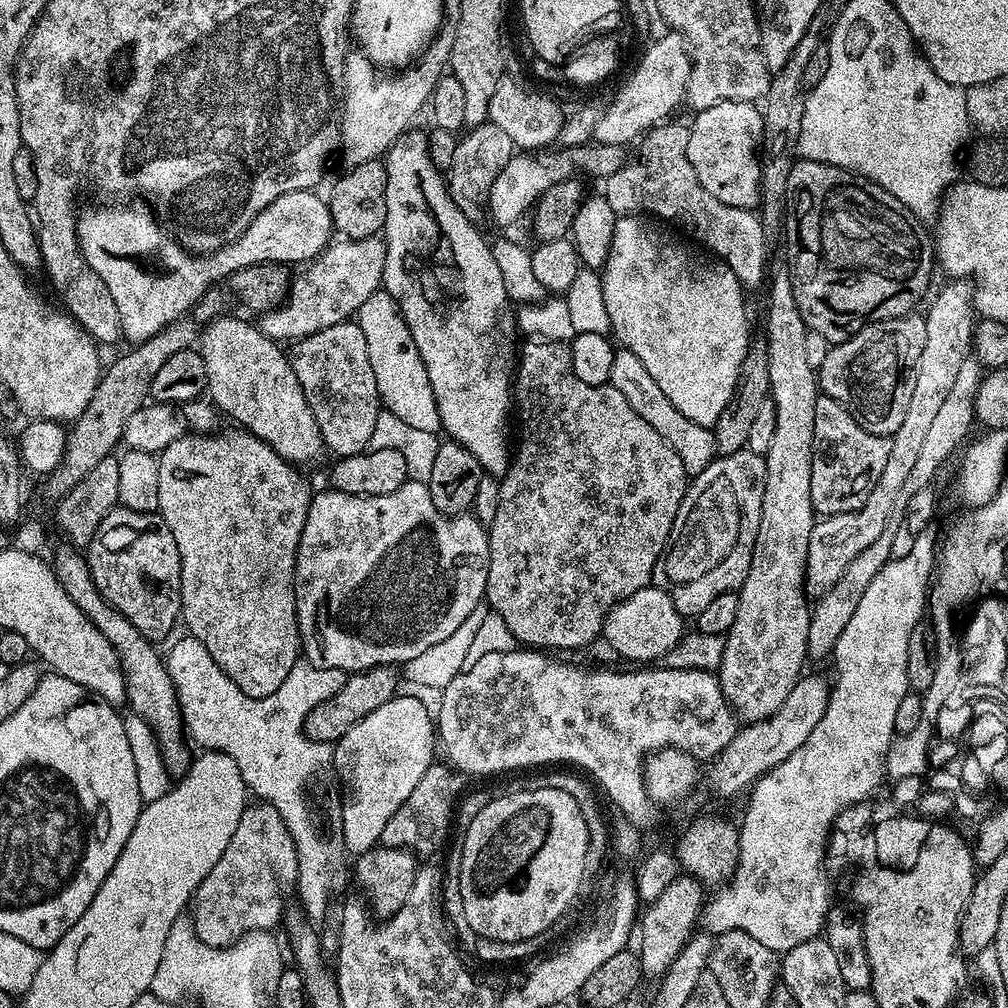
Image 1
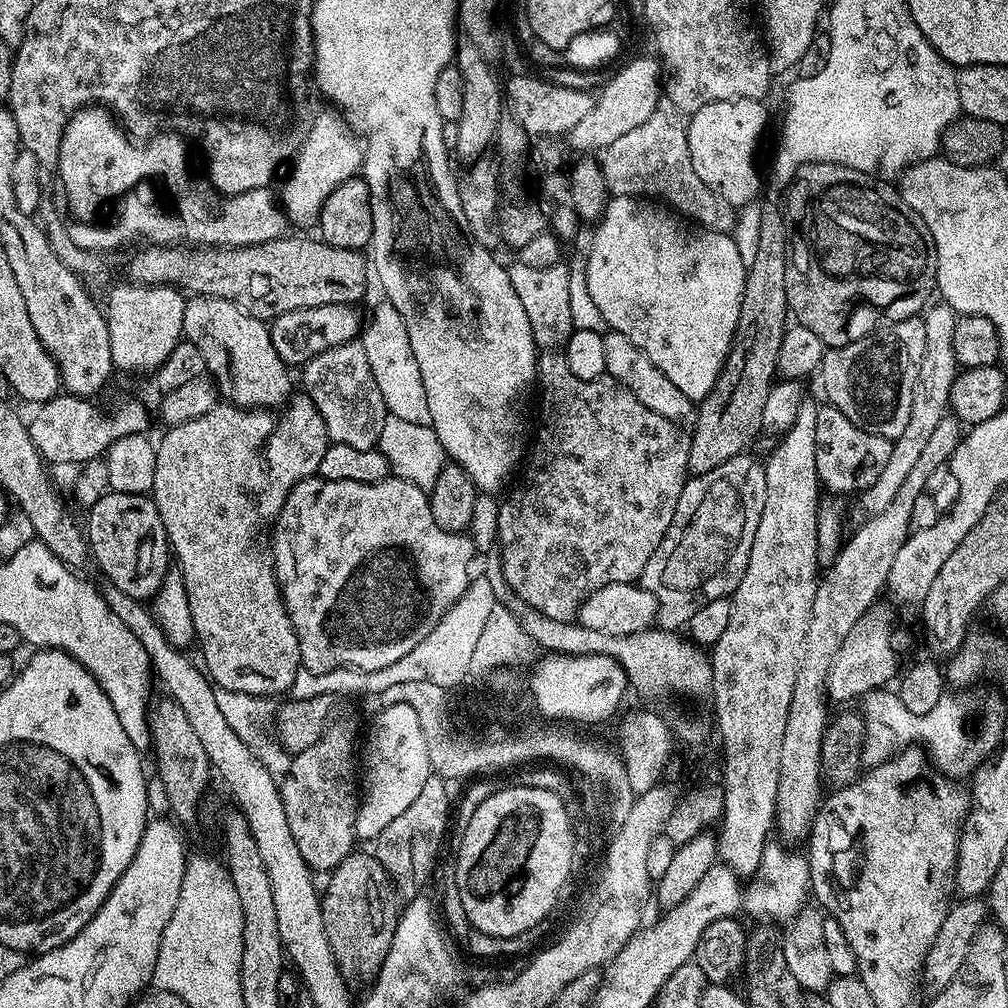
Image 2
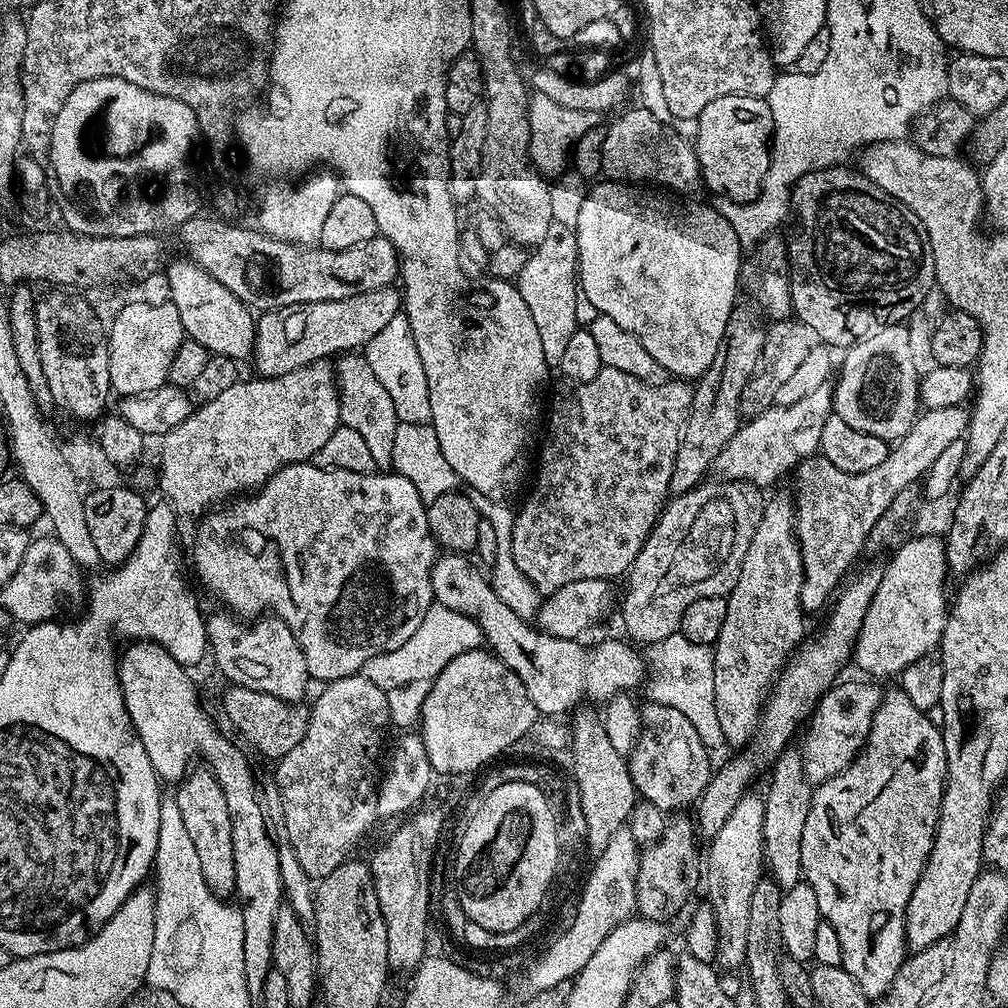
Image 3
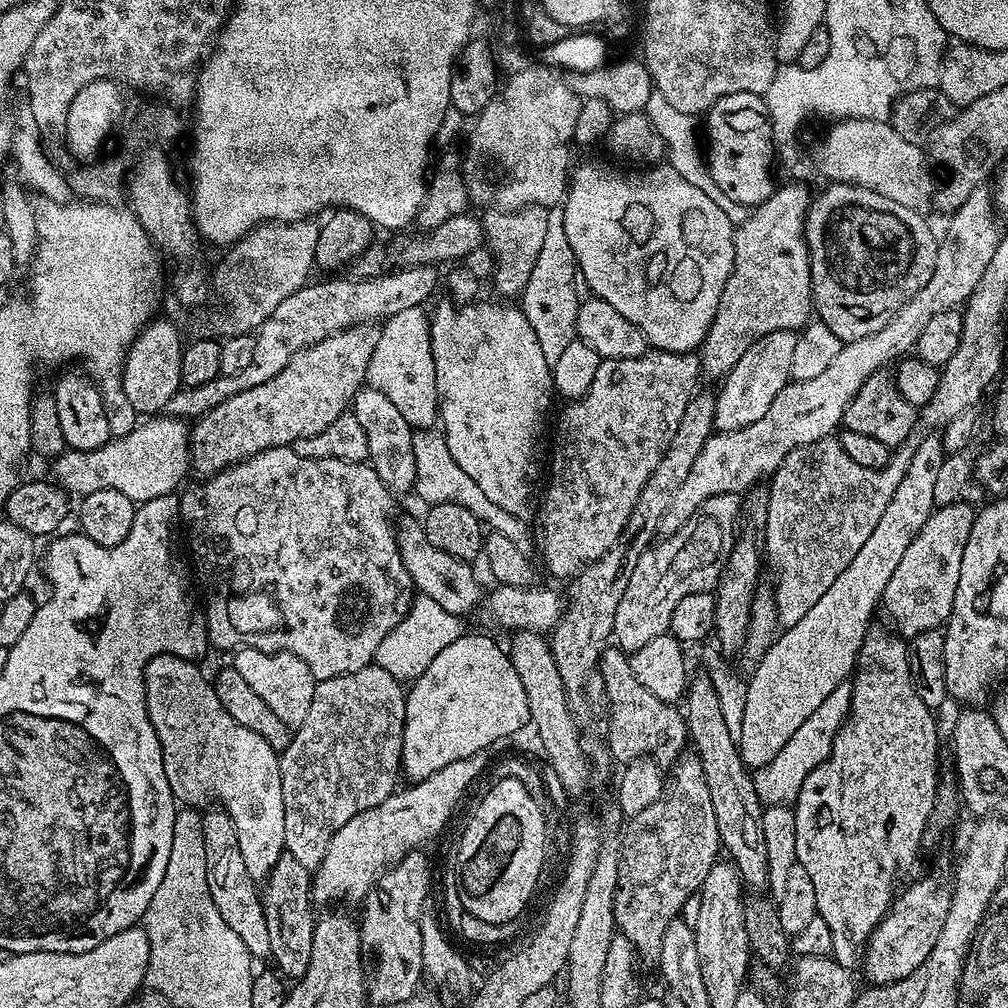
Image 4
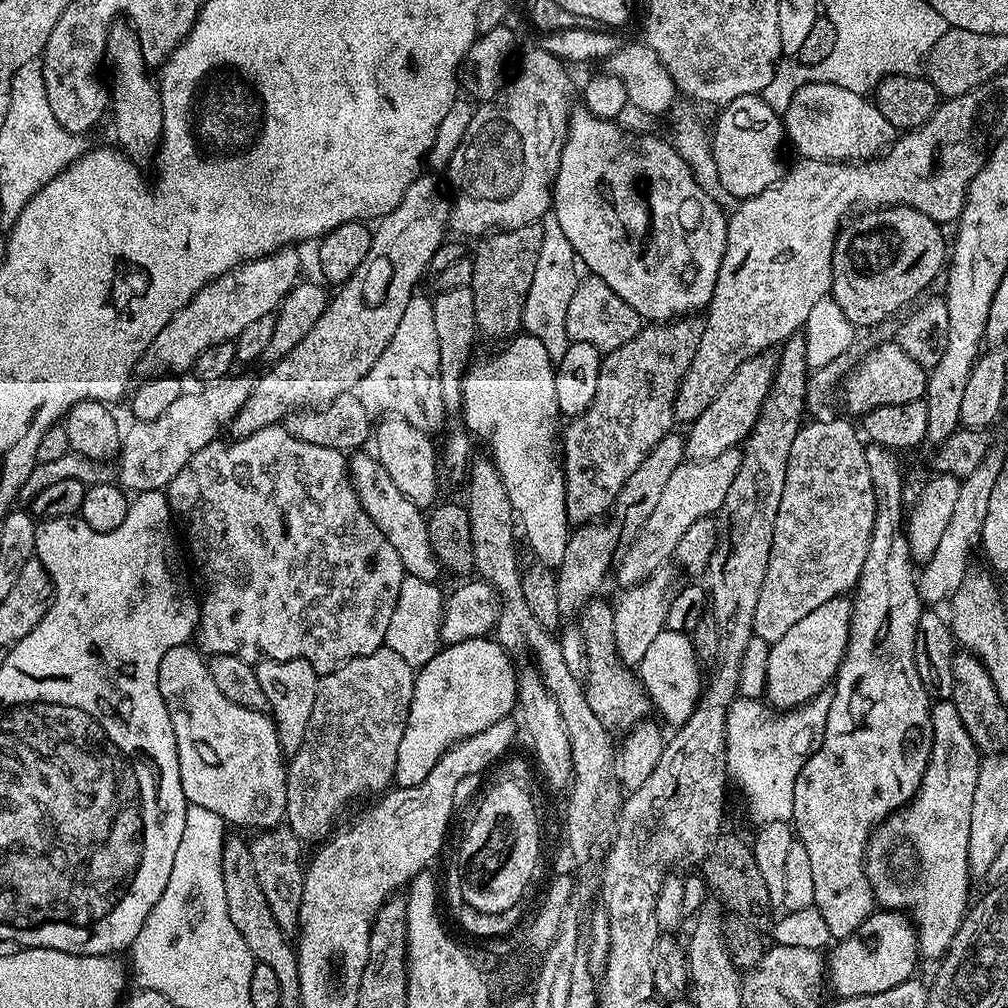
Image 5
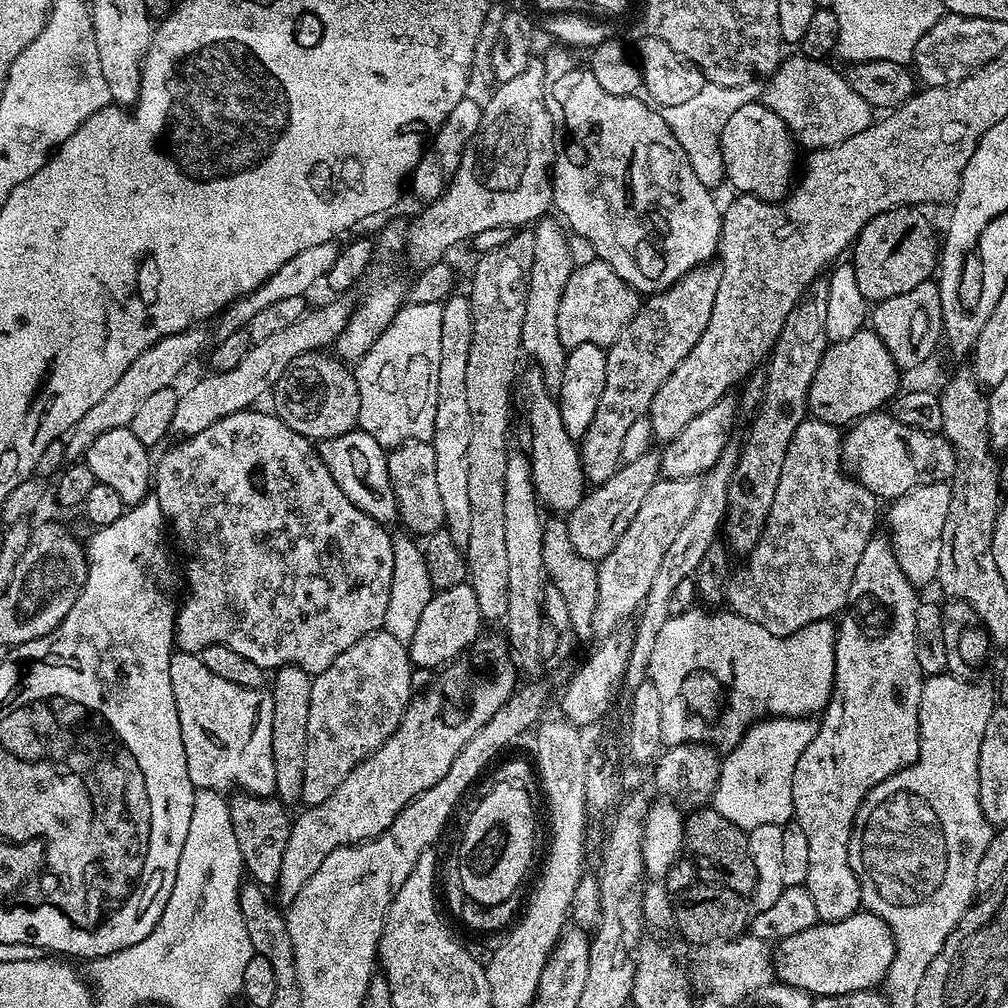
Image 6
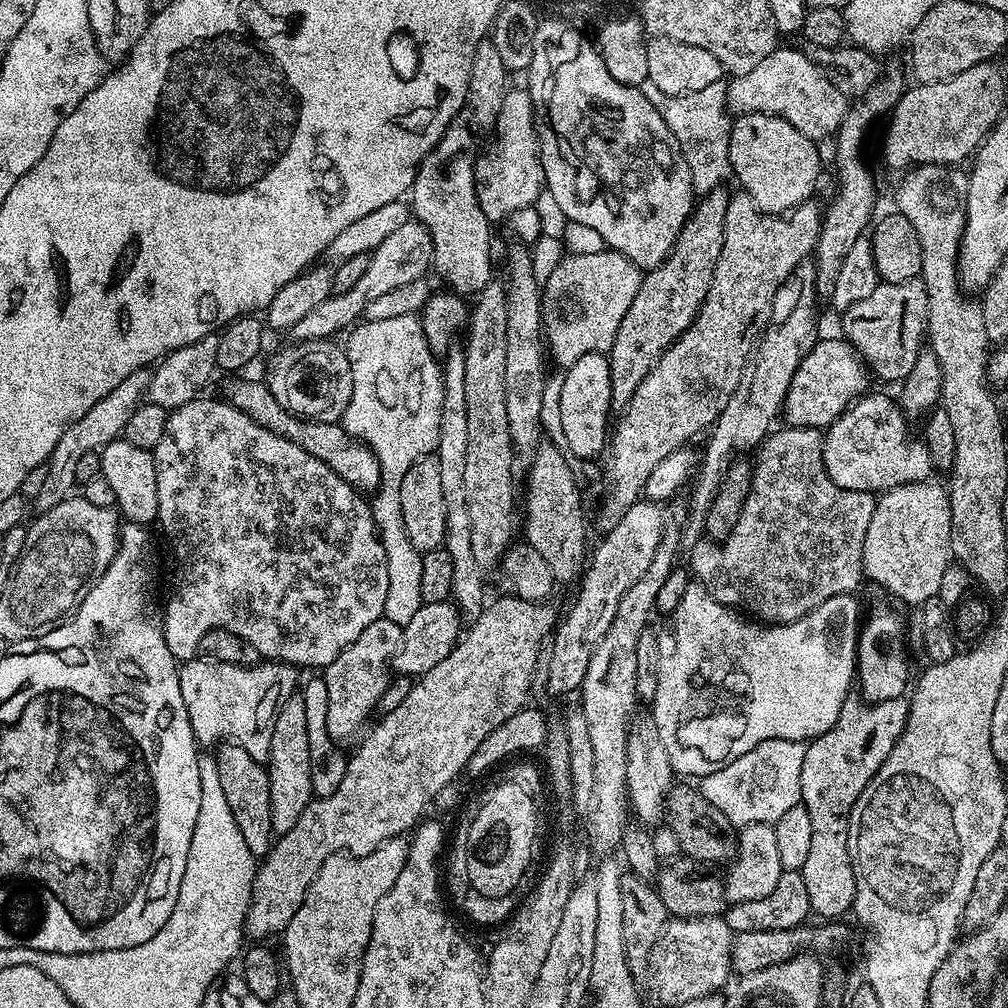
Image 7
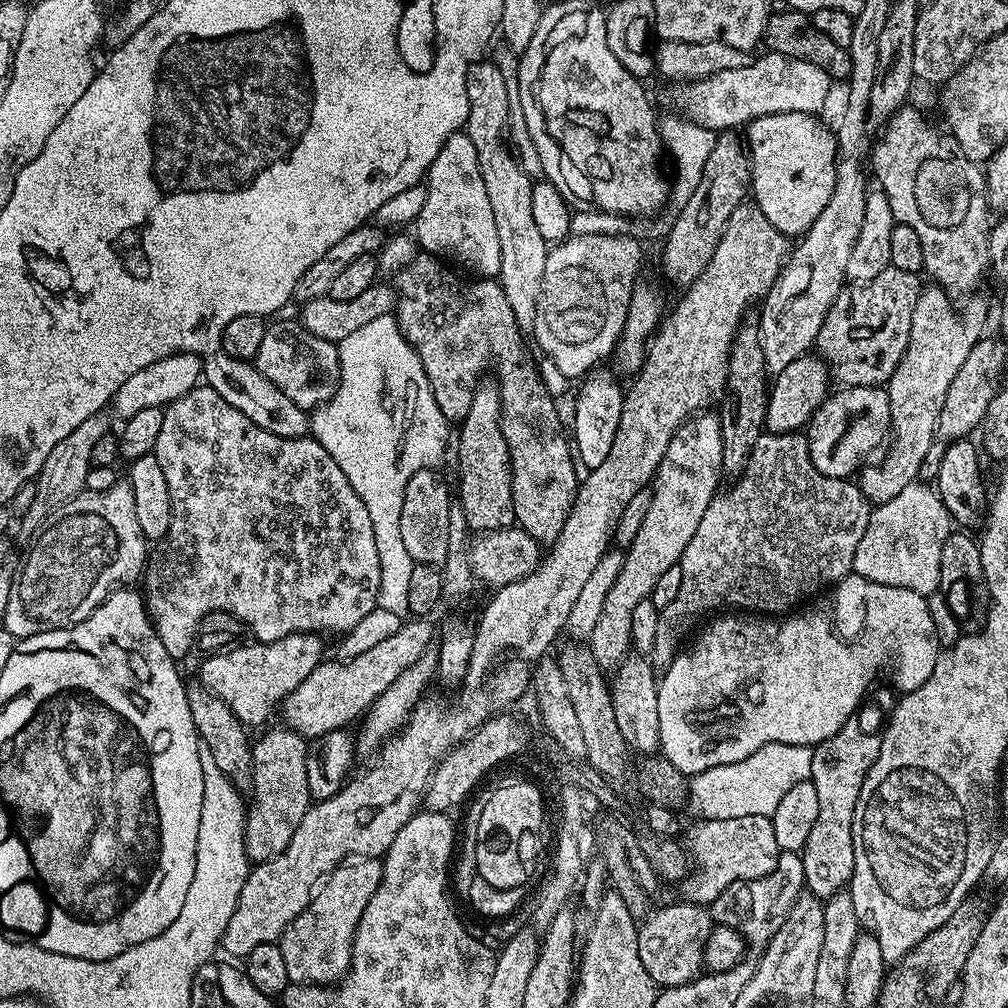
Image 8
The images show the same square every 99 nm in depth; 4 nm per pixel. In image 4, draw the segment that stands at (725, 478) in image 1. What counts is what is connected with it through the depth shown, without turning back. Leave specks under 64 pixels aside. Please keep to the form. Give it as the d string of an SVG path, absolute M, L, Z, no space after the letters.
M718 494L702 506L689 518L677 532L669 532L663 538L657 539L651 546L645 547L644 552L636 560L636 565L631 565L627 573L626 594L622 594L622 602L618 602L618 614L614 614L614 630L612 635L615 643L622 651L629 654L642 650L646 642L654 642L654 638L665 635L670 626L670 618L674 618L674 609L678 602L686 598L686 594L699 592L712 592L720 581L722 570L732 554L738 539L736 532L736 519L742 516L742 500L739 495Z

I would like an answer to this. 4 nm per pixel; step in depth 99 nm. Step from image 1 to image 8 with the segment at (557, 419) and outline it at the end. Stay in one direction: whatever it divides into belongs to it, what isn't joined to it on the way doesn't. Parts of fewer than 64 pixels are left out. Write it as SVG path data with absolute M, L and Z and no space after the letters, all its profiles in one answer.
M736 130L721 131L714 142L714 150L706 159L701 181L695 187L690 202L677 214L673 229L662 240L664 276L670 283L679 286L693 284L702 270L706 270L722 238L722 230L726 230L726 222L730 222L730 214L734 214L736 207L749 199L751 187L750 156L741 133Z

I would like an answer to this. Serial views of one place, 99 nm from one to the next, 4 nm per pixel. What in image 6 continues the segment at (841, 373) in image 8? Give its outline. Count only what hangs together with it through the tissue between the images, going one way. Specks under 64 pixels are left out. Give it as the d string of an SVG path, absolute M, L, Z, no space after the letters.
M929 278L914 286L914 290L906 290L906 294L898 294L894 298L879 301L871 309L870 328L878 334L878 338L882 338L897 368L907 370L926 363L931 358L932 351L942 344L944 319L939 283Z

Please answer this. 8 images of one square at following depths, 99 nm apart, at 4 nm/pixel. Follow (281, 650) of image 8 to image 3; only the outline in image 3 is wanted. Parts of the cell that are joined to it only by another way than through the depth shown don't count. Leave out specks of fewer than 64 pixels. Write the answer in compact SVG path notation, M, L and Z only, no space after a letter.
M137 640L127 647L118 656L122 694L130 722L136 728L156 775L164 782L179 782L194 762L200 761L212 769L222 794L226 794L234 838L234 896L235 899L240 899L238 907L244 931L242 960L246 962L246 986L254 998L263 997L266 974L270 974L273 968L274 918L278 918L278 910L282 907L285 894L278 866L280 849L277 841L268 837L268 824L264 821L266 808L258 795L258 784L256 788L256 780L252 777L249 753L239 743L231 744L216 729L215 722L200 705L195 682L184 673L184 668L180 665L183 663L177 657L153 640Z

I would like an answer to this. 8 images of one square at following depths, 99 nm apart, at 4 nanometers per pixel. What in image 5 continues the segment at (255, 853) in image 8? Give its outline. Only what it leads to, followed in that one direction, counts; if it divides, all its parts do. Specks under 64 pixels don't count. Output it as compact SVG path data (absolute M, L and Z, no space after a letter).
M261 659L255 665L258 686L262 686L262 694L266 694L267 711L272 723L276 726L280 751L290 758L302 746L302 738L306 738L306 726L310 726L310 714L314 714L314 698L318 694L319 679L305 660L269 660Z

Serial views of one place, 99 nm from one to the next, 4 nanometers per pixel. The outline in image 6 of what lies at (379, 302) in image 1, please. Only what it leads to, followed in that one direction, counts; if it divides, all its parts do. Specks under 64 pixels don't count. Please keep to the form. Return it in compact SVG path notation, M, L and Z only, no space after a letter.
M434 302L405 303L382 330L378 342L358 361L354 371L360 395L360 422L358 428L368 432L384 449L399 448L409 440L431 441L434 434L438 405L438 370L441 357L441 329L443 304Z

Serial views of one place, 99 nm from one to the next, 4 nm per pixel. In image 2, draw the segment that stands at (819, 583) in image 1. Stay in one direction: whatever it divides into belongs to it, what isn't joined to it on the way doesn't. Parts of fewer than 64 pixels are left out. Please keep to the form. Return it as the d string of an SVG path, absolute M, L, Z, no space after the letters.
M933 303L922 316L926 326L926 350L922 354L918 382L914 382L914 398L910 398L910 419L906 421L902 434L898 434L898 438L892 441L890 462L882 466L882 474L878 474L878 478L858 496L861 506L868 514L881 512L886 510L886 506L890 506L894 494L898 494L902 482L906 482L910 470L918 463L918 458L922 455L922 449L925 448L926 441L930 439L930 434L934 434L938 422L942 422L942 418L949 411L948 398L958 375L958 365L954 354L954 328L958 314L949 304L936 303Z

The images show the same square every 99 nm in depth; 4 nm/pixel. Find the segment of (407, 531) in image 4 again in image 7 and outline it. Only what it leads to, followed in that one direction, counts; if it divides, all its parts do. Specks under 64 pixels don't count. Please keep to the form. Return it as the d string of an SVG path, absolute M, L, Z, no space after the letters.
M238 378L226 393L229 403L233 404L238 410L242 410L247 417L256 422L266 430L270 430L271 433L278 434L279 437L286 438L287 441L294 442L295 445L300 446L306 450L308 454L313 454L314 458L318 458L319 461L326 462L334 474L338 474L338 478L342 478L351 488L355 488L357 492L361 494L375 493L376 489L380 487L380 467L378 466L377 456L368 448L361 440L357 440L356 437L349 435L345 431L341 423L326 423L318 422L316 420L308 420L304 417L296 416L293 412L287 411L276 398L274 394L270 393L267 383L263 381L256 382L254 380L240 380L244 378Z

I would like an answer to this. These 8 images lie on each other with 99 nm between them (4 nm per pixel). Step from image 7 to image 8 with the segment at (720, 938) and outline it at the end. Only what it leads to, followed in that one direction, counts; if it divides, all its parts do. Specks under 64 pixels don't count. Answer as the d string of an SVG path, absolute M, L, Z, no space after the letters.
M679 903L668 904L665 908L657 907L639 925L637 934L638 953L642 964L661 989L677 988L701 975L706 938L710 938L714 927L711 911L705 905Z

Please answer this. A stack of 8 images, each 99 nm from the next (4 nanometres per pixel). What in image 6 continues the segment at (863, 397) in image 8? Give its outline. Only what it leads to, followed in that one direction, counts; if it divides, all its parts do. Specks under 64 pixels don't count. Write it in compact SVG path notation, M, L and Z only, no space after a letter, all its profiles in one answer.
M881 410L871 412L869 416L861 416L843 433L842 464L862 486L866 486L866 490L870 490L881 501L891 502L906 494L911 488L951 481L956 472L956 452L952 448L952 443L943 434L912 428L908 424L898 422L887 411Z

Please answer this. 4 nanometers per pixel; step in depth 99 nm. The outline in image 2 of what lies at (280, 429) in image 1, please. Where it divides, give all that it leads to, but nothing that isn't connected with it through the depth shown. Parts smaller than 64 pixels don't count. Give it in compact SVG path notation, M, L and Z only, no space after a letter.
M193 295L184 306L184 336L202 350L207 375L227 403L240 408L276 410L293 395L292 376L288 373L291 371L274 348L271 327L234 302Z

